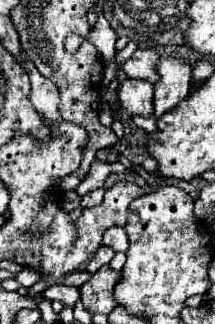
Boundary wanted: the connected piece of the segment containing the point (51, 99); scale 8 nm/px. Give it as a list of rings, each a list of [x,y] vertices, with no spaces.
[[[29,59],[21,61],[21,67],[29,73],[29,79],[31,79],[29,101],[33,103],[37,113],[43,115],[47,121],[61,121],[61,115],[59,115],[59,109],[57,109],[59,91],[55,87],[55,83],[41,77],[41,73],[35,69],[35,65]]]

